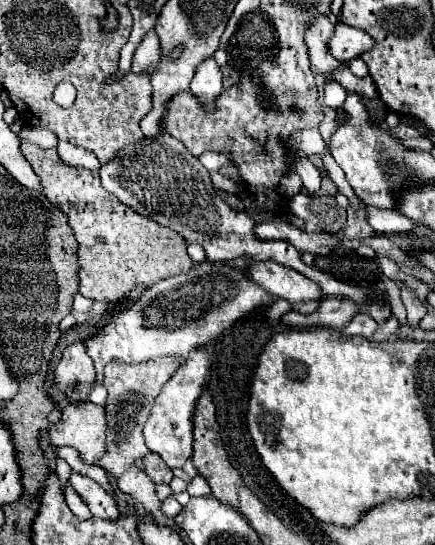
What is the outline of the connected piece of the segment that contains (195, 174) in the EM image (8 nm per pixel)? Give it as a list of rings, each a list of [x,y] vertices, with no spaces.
[[[160,132],[158,136],[142,138],[138,144],[130,144],[130,148],[122,148],[122,152],[118,152],[110,164],[100,166],[100,180],[102,186],[126,206],[166,228],[176,230],[186,242],[200,244],[206,250],[206,258],[210,262],[234,260],[240,256],[250,256],[250,260],[256,262],[272,260],[302,272],[320,284],[324,294],[344,294],[356,302],[366,302],[364,288],[340,282],[314,266],[306,266],[292,244],[280,240],[260,240],[254,236],[256,222],[244,212],[230,208],[222,200],[218,190],[212,188],[208,170],[186,150],[180,140],[174,140],[170,134]]]

